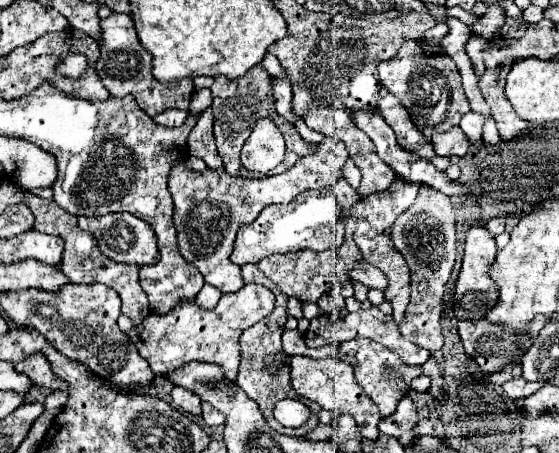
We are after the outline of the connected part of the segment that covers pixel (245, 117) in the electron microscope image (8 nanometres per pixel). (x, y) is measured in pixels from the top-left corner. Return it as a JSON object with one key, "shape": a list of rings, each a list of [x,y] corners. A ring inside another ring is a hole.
{"shape":[[[256,64],[252,66],[244,76],[240,76],[238,80],[228,80],[226,76],[216,76],[214,78],[214,84],[210,86],[212,88],[212,96],[214,96],[214,102],[212,102],[212,110],[214,110],[214,136],[216,136],[216,148],[218,148],[218,154],[224,162],[224,168],[228,174],[232,176],[244,176],[244,178],[262,178],[265,176],[272,176],[275,174],[281,174],[285,172],[300,158],[300,156],[306,156],[306,154],[314,154],[316,152],[316,146],[306,146],[298,134],[298,130],[288,122],[284,120],[276,108],[274,108],[274,100],[272,100],[272,76],[262,68],[262,64]],[[260,118],[272,118],[278,128],[282,128],[284,132],[284,138],[286,138],[286,156],[284,160],[276,168],[268,172],[268,174],[259,174],[246,170],[242,164],[240,164],[240,148],[244,144],[244,140],[248,138],[248,134],[252,132],[256,120]]]}

